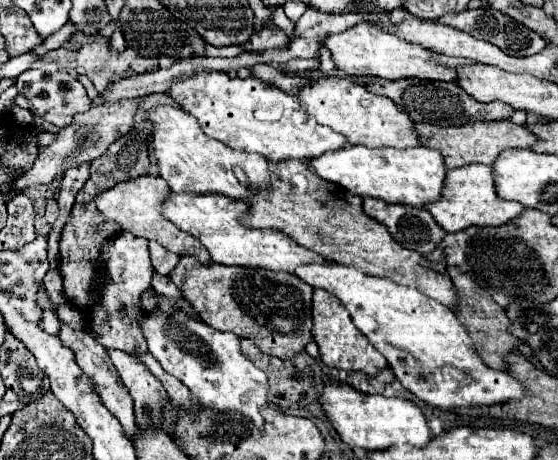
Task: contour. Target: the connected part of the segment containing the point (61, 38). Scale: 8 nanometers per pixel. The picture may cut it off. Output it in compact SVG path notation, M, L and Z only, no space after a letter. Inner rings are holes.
M70 20L55 34L52 34L52 37L46 39L39 46L36 46L31 52L37 54L38 56L43 56L45 53L60 48L65 42L67 42L75 33L77 29L73 22Z

